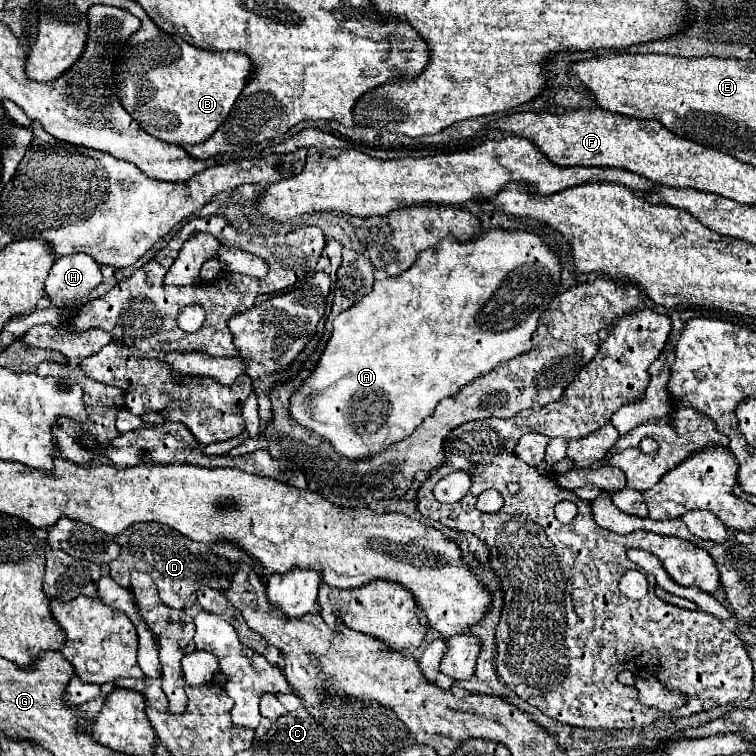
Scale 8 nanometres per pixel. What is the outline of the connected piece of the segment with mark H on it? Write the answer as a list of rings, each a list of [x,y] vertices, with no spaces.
[[[75,254],[55,260],[47,280],[45,296],[51,308],[63,310],[63,320],[75,316],[77,308],[83,306],[93,288],[101,284],[101,270],[91,256]]]

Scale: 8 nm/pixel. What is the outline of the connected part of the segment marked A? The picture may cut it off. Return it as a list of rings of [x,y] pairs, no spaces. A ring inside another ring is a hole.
[[[489,230],[485,236],[479,236],[479,238],[475,238],[475,240],[471,240],[471,242],[467,242],[467,244],[459,244],[459,242],[455,242],[453,238],[445,238],[439,246],[433,246],[433,248],[427,248],[427,250],[423,250],[421,254],[419,254],[419,258],[417,258],[417,262],[413,264],[413,268],[411,270],[407,270],[407,272],[403,272],[403,274],[399,274],[399,276],[395,276],[395,278],[385,278],[385,280],[375,280],[375,284],[373,284],[373,290],[361,300],[361,302],[357,302],[357,304],[353,304],[349,310],[345,310],[345,312],[341,312],[335,320],[333,320],[333,332],[331,332],[331,338],[329,338],[329,342],[327,342],[327,346],[325,346],[325,350],[323,350],[323,354],[321,354],[321,358],[317,360],[317,364],[315,364],[315,368],[311,370],[311,374],[307,376],[304,384],[302,386],[307,386],[306,389],[313,389],[314,392],[311,396],[309,396],[309,414],[311,414],[311,418],[313,420],[317,420],[317,422],[321,422],[321,424],[331,424],[331,429],[333,434],[331,436],[337,436],[337,452],[341,454],[341,456],[345,456],[345,458],[349,458],[349,460],[359,460],[359,458],[369,458],[369,456],[375,456],[375,454],[379,454],[379,452],[383,452],[389,444],[393,444],[393,442],[399,442],[399,440],[403,440],[403,438],[407,438],[413,430],[417,430],[419,426],[421,426],[421,422],[427,418],[427,416],[431,416],[431,412],[435,412],[435,408],[437,408],[437,404],[447,396],[447,398],[451,398],[451,396],[455,396],[465,384],[469,384],[469,382],[473,382],[475,378],[479,378],[479,376],[483,376],[483,374],[487,374],[487,372],[491,372],[491,370],[495,370],[497,368],[497,364],[501,364],[501,362],[505,362],[505,360],[511,360],[511,358],[515,358],[515,356],[519,356],[519,354],[523,354],[523,352],[527,352],[529,348],[531,348],[531,334],[537,330],[537,320],[539,320],[539,316],[547,310],[547,306],[549,306],[549,302],[559,294],[559,280],[561,280],[561,266],[559,266],[559,260],[557,260],[557,256],[549,250],[549,246],[545,244],[545,242],[541,242],[541,238],[539,236],[535,236],[535,234],[529,234],[529,232],[509,232],[509,230]]]

